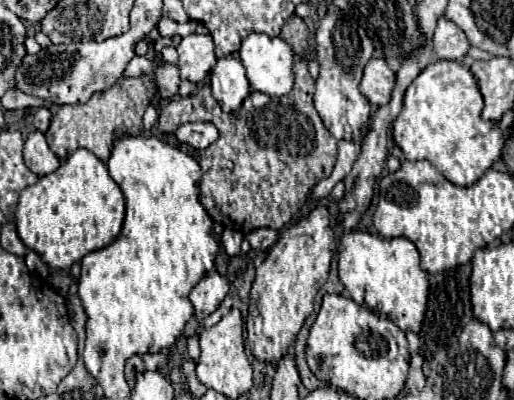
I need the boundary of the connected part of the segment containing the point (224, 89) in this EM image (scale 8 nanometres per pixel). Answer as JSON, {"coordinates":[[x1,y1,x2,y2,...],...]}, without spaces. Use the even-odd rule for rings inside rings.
{"coordinates":[[236,56,218,58,216,66,210,72,210,86,212,96,224,112,236,112,250,94,244,66]]}

